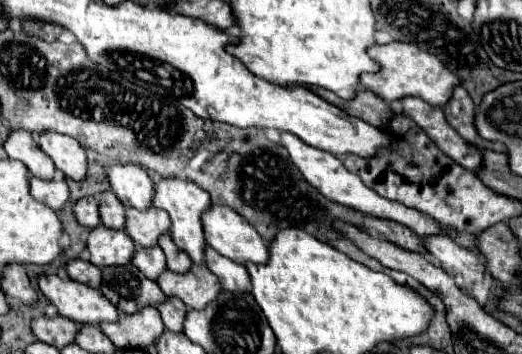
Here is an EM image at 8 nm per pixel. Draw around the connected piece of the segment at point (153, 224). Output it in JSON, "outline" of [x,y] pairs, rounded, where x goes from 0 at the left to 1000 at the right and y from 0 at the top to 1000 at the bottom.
{"outline":[[[289,585],[274,602],[266,602],[262,590],[243,590],[239,653],[259,681],[262,698],[278,698],[278,703],[297,698],[305,669],[324,658],[324,647],[328,647],[328,624],[320,602],[312,602],[312,590]]]}

